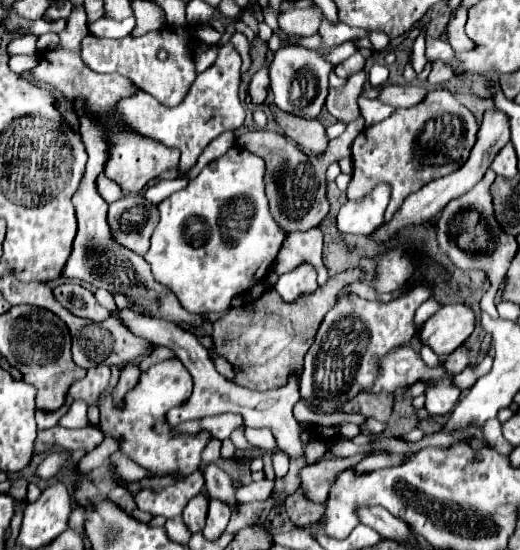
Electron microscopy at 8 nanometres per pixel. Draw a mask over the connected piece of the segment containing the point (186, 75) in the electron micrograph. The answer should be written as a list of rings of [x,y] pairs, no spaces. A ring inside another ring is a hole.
[[[163,28],[163,30],[153,30],[143,36],[125,36],[119,40],[107,40],[107,38],[97,38],[97,36],[85,36],[81,42],[81,58],[85,60],[85,66],[89,66],[93,72],[115,72],[125,78],[129,78],[139,90],[149,92],[155,96],[159,102],[165,106],[177,106],[191,82],[195,80],[195,62],[189,56],[191,40],[193,38],[177,38],[175,28]],[[159,50],[167,52],[165,60],[157,58]]]

